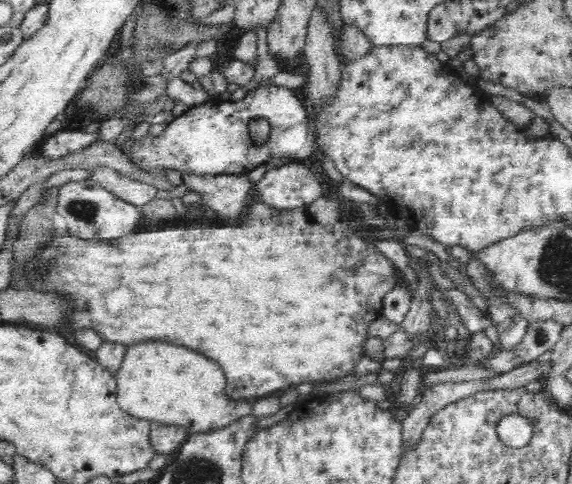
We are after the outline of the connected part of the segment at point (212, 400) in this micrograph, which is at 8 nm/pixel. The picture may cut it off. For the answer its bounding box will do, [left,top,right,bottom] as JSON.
[116,339,251,434]

